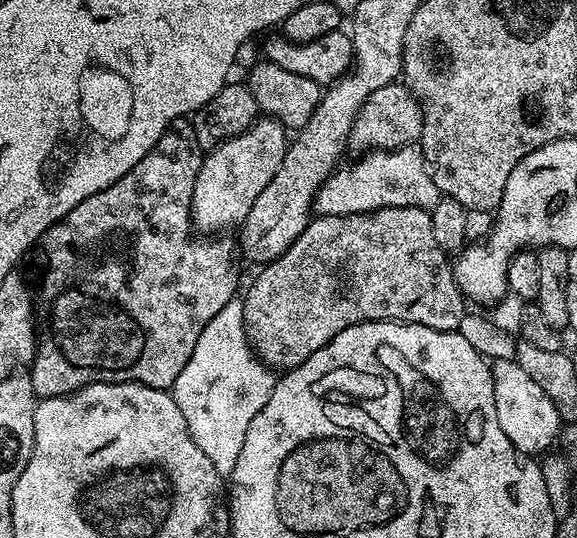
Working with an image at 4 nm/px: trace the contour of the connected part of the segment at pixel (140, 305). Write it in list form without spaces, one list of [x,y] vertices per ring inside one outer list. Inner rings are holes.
[[[187,117],[175,118],[158,140],[158,144],[154,144],[154,148],[150,148],[150,152],[146,152],[146,156],[142,156],[142,160],[138,160],[138,164],[134,164],[134,168],[130,168],[126,176],[114,180],[110,188],[102,188],[102,192],[86,196],[86,200],[82,200],[78,208],[70,211],[62,221],[53,224],[44,235],[42,247],[44,246],[44,254],[48,257],[49,270],[45,272],[44,279],[40,282],[40,294],[38,290],[38,297],[34,302],[34,313],[40,327],[36,340],[36,355],[32,357],[30,363],[30,377],[37,399],[61,398],[95,382],[137,382],[150,388],[168,390],[178,380],[179,373],[186,366],[186,360],[190,360],[190,352],[194,352],[194,344],[198,344],[202,328],[206,328],[206,324],[210,324],[210,320],[214,320],[214,316],[218,316],[218,312],[237,297],[236,289],[240,286],[240,274],[236,271],[237,243],[233,239],[231,242],[228,239],[231,237],[228,236],[205,236],[197,232],[192,224],[194,180],[204,162],[204,155],[205,151],[201,150],[198,144],[198,136],[194,136],[191,121]],[[119,230],[124,234],[132,234],[132,271],[129,274],[127,268],[120,262],[100,262],[97,266],[92,262],[76,262],[80,258],[76,250],[84,250],[87,246],[102,241],[107,234],[116,234]]]

